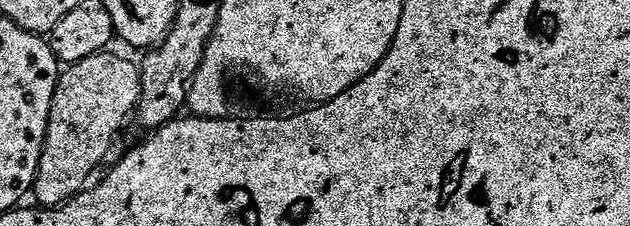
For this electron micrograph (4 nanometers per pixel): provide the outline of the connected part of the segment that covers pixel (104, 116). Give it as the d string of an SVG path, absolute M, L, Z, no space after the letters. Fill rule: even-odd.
M110 53L93 54L61 71L56 96L52 100L48 136L32 191L33 197L38 197L39 207L61 206L75 197L95 177L94 169L105 160L126 118L135 117L140 97L139 83L122 82L122 58Z

